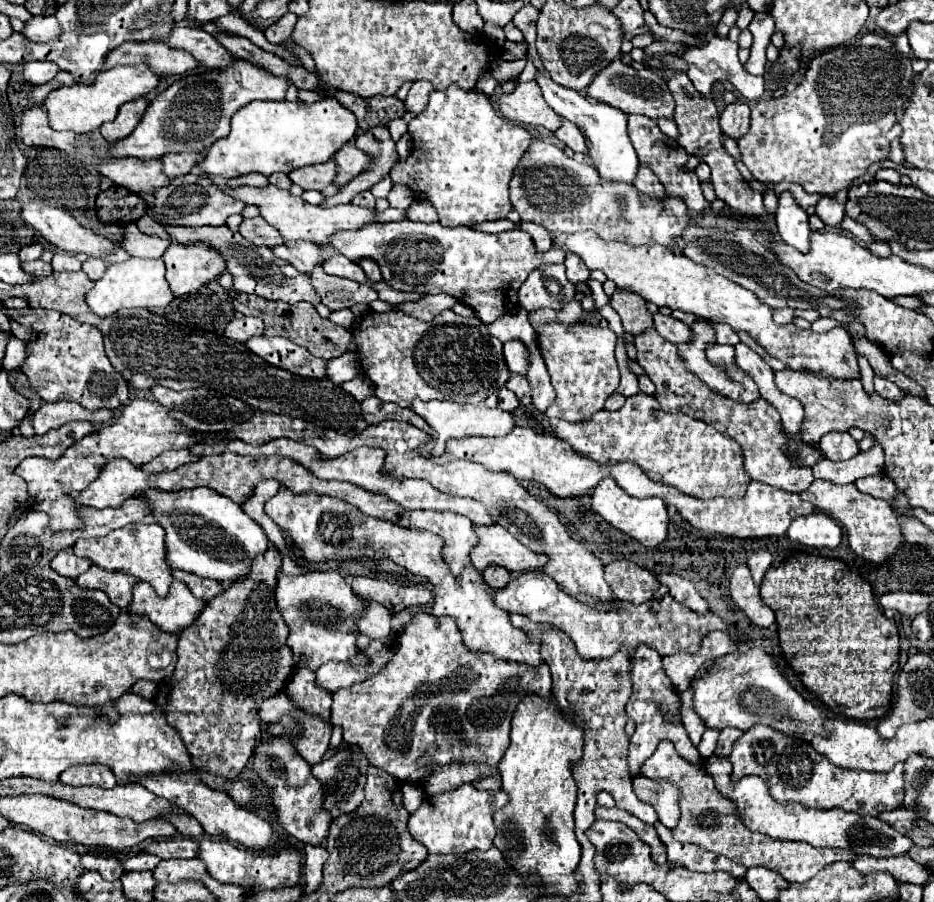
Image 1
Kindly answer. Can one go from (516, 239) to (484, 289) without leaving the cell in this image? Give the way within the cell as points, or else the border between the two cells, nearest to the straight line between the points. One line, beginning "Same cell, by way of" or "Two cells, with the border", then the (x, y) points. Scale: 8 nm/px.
Same cell, by way of (495, 260)

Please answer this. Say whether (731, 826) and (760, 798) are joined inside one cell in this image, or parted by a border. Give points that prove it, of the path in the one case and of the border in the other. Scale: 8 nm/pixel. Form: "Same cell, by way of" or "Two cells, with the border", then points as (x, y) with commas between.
Two cells, with the border (708, 773), (713, 778), (717, 790), (726, 799), (733, 802), (736, 815), (741, 817), (741, 820), (751, 832), (766, 834), (777, 840), (795, 841)

